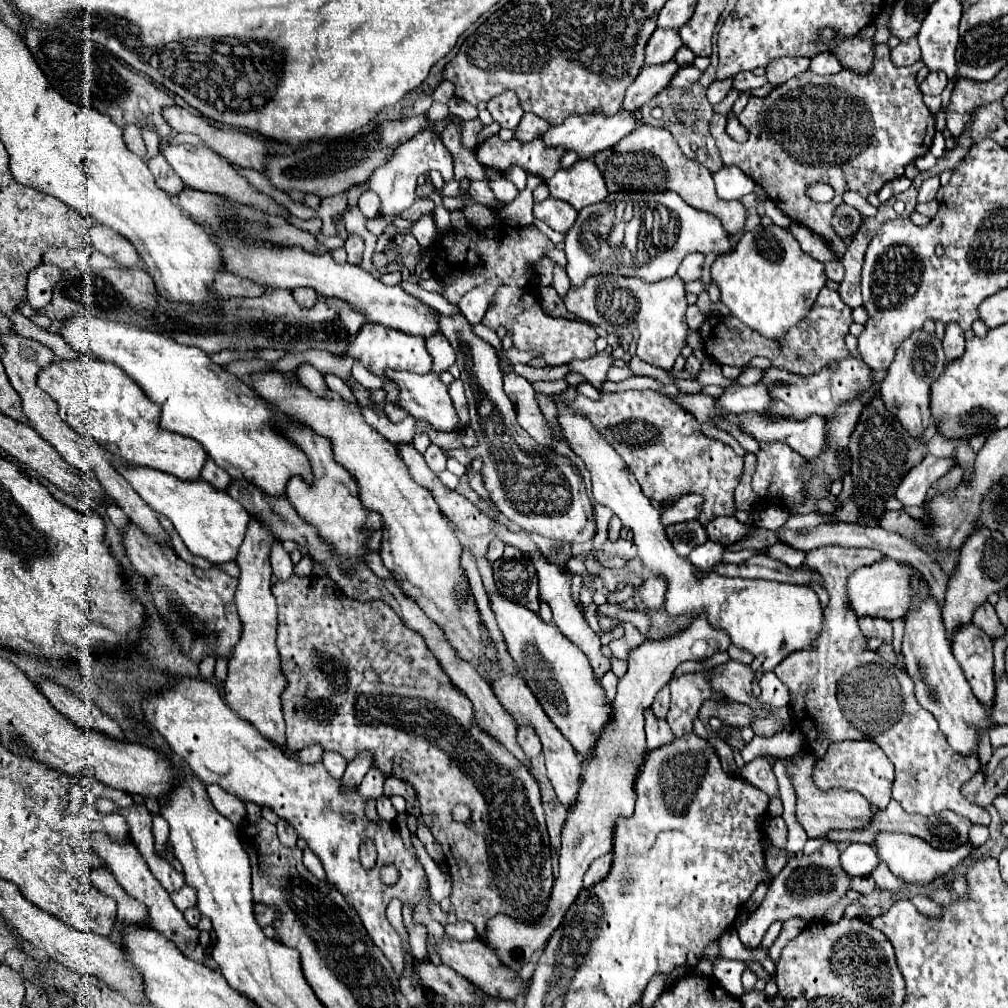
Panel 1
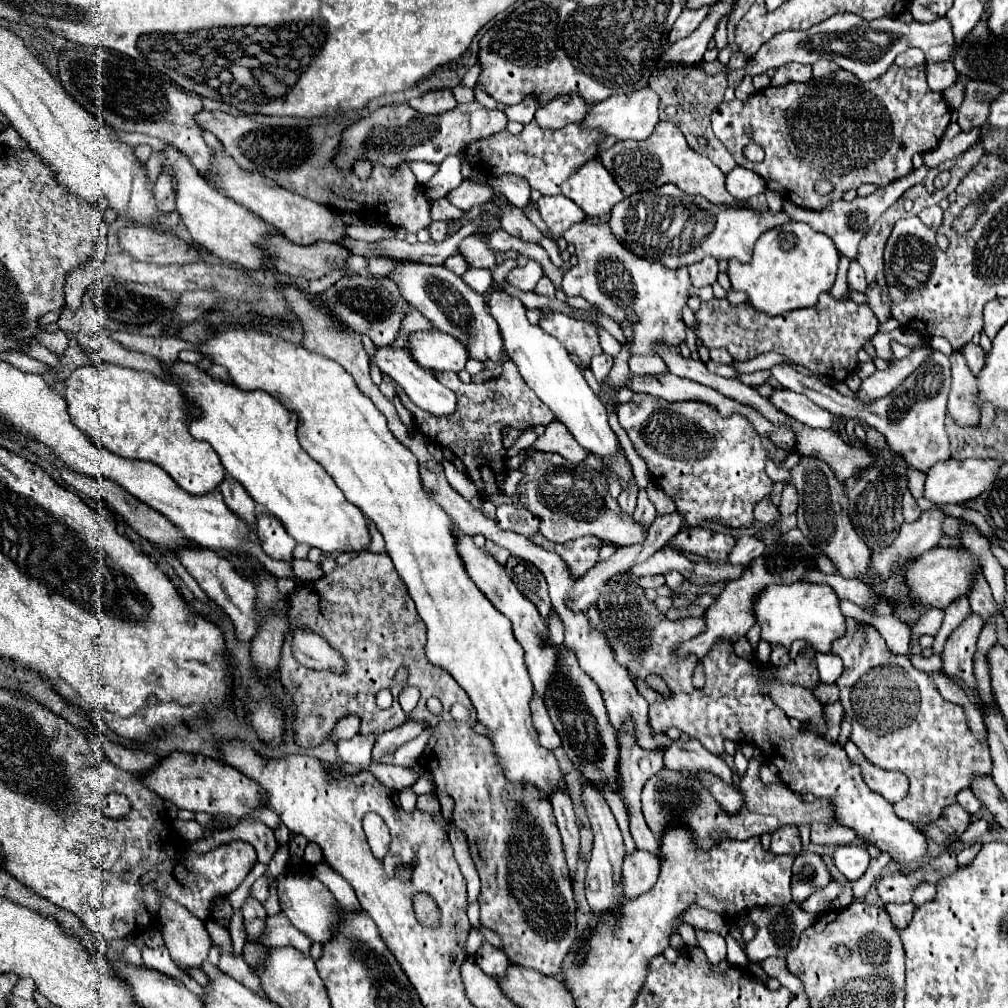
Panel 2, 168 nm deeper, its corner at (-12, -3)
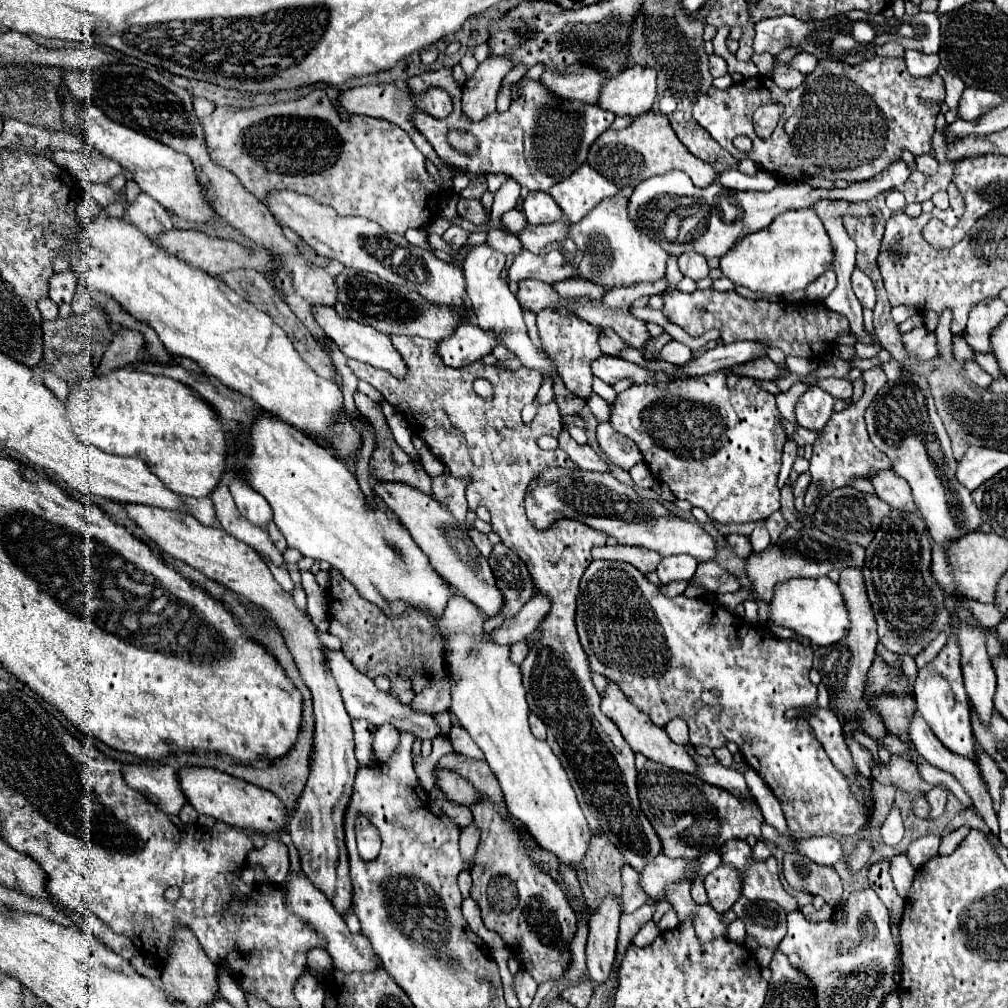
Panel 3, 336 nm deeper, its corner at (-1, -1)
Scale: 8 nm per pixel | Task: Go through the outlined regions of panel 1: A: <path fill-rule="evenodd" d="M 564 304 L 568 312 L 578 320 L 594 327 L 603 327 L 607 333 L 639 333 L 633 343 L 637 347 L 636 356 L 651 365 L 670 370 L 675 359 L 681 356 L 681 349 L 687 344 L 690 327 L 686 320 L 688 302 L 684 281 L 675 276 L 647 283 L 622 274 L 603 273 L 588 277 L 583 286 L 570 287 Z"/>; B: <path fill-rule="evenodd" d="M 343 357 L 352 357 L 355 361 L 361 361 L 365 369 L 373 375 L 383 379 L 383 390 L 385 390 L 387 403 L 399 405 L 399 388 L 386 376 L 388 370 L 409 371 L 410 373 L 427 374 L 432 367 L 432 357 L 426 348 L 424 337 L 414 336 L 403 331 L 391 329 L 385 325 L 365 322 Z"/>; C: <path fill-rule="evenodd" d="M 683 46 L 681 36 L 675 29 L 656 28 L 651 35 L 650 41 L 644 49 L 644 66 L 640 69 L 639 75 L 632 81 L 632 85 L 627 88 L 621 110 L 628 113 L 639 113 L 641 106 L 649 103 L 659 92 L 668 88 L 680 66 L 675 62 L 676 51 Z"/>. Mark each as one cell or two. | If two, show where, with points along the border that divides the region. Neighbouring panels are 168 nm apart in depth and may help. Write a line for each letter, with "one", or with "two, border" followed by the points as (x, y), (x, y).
A: one
B: one
C: two, border (672, 60), (658, 64), (644, 66)

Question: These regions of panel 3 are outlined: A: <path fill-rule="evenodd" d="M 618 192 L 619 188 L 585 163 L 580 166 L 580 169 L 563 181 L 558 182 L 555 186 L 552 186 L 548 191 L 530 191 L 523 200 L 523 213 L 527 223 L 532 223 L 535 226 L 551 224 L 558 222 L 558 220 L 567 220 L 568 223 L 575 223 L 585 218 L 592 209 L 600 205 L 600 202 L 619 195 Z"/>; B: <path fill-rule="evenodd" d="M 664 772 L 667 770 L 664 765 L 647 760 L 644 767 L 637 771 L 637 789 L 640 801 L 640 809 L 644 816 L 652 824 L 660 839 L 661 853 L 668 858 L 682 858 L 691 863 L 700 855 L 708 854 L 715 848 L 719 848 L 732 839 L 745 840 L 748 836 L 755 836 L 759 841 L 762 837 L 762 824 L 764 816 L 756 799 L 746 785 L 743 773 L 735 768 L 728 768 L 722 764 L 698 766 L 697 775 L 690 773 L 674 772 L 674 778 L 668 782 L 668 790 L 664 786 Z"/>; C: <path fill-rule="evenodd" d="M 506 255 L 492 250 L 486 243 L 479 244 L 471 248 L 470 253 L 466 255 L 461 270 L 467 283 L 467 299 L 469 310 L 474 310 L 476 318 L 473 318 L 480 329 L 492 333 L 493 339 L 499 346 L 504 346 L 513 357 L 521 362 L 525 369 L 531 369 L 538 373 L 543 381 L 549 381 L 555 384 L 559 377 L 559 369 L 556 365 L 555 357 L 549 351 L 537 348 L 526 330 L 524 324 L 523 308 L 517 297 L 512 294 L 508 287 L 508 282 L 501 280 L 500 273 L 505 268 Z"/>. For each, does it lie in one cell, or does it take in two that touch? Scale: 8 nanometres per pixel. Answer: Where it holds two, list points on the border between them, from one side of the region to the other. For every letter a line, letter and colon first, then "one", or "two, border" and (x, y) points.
A: two, border (547, 191), (563, 213), (564, 219)
B: two, border (696, 776), (707, 783), (723, 787), (736, 796), (751, 796)
C: one

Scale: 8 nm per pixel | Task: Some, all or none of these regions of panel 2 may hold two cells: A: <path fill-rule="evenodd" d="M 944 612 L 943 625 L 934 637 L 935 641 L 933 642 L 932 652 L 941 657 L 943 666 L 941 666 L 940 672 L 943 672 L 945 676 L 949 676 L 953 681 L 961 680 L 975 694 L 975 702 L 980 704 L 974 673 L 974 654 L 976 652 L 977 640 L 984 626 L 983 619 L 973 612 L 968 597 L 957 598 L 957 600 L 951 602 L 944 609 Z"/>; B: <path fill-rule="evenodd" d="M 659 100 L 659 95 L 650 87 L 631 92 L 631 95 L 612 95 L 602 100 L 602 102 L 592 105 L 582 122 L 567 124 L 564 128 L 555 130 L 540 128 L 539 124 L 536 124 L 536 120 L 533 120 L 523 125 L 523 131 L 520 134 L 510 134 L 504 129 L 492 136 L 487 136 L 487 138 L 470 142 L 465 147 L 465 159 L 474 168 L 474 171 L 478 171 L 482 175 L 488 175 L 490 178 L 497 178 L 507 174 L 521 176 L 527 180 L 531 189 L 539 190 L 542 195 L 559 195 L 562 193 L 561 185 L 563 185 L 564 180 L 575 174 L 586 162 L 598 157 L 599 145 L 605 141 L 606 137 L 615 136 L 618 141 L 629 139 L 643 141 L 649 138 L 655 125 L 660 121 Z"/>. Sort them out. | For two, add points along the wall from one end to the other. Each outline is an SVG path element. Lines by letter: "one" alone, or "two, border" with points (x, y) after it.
A: two, border (973, 613), (946, 638), (941, 655)
B: two, border (582, 122), (586, 127), (599, 129), (606, 136)

